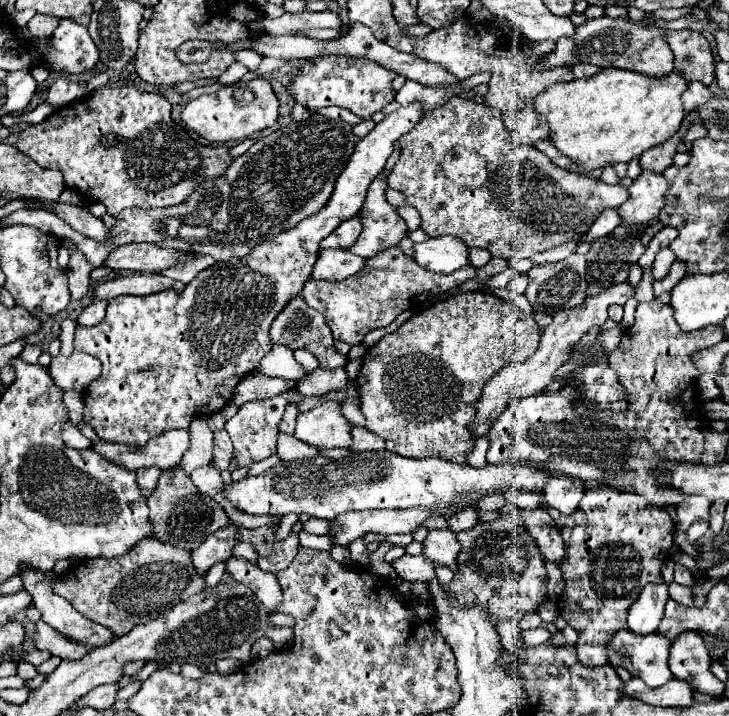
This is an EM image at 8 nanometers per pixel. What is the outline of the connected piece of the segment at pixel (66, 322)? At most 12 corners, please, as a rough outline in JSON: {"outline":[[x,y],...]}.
{"outline":[[66,318],[61,323],[61,348],[74,349],[76,322]]}

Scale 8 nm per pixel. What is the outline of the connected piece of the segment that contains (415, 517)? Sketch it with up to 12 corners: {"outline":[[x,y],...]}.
{"outline":[[427,509],[349,511],[331,521],[333,545],[367,533],[413,533]]}

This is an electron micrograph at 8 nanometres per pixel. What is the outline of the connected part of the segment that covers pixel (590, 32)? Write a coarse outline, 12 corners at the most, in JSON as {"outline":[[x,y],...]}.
{"outline":[[647,17],[589,19],[537,69],[591,63],[647,77],[673,71]]}

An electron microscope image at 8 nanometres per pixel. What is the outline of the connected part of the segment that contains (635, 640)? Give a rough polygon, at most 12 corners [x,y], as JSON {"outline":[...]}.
{"outline":[[623,629],[609,643],[609,663],[649,687],[673,679],[665,637]]}

